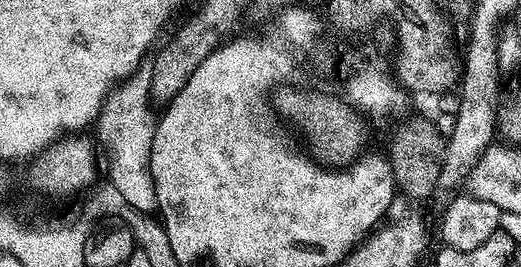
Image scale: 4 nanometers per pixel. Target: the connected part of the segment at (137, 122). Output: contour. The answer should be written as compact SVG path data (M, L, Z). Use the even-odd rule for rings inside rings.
M146 53L139 64L126 79L123 79L108 94L104 100L103 106L96 119L98 134L96 133L99 143L103 146L109 146L108 150L112 153L110 158L110 183L115 186L116 190L121 191L122 198L134 206L140 212L153 213L157 208L157 188L153 180L153 172L149 166L150 156L153 150L154 134L156 133L156 116L152 114L152 82L154 74L154 54Z

